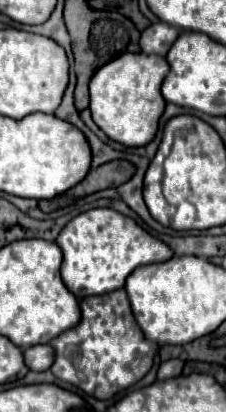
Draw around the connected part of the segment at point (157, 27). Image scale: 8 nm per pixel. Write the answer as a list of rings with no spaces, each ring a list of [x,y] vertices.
[[[154,23],[150,27],[146,27],[140,35],[140,49],[146,55],[160,55],[164,57],[168,53],[168,49],[172,47],[172,43],[178,37],[178,29],[174,29],[172,25],[166,23]]]

